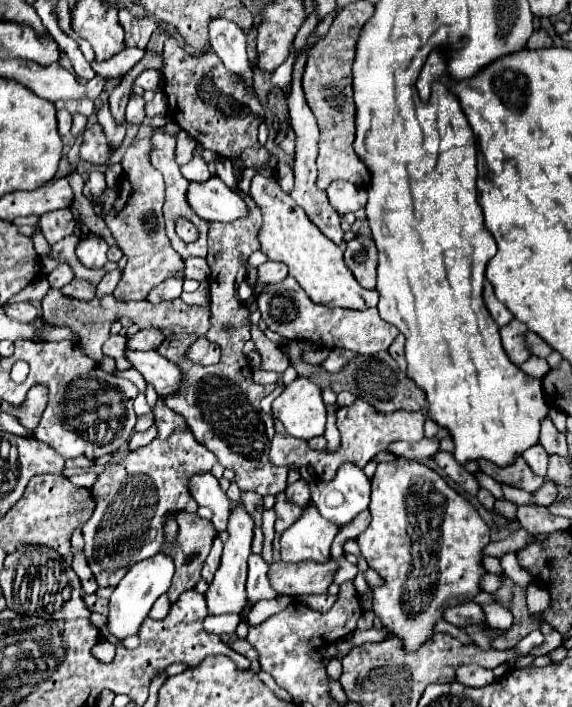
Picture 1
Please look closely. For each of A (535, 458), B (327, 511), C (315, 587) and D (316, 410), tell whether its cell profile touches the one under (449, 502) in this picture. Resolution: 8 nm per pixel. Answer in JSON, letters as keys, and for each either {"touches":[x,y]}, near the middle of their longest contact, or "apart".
{"A":"apart","B":{"touches":[369,493]},"C":"apart","D":"apart"}

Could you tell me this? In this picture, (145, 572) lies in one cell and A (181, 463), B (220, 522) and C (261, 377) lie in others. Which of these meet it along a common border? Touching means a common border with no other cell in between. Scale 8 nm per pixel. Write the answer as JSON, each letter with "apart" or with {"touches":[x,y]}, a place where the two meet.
{"A":{"touches":[134,564]},"B":"apart","C":"apart"}

